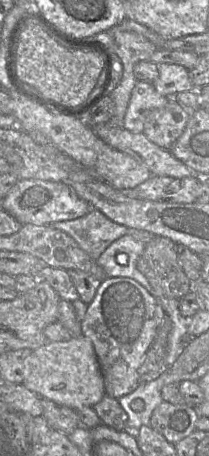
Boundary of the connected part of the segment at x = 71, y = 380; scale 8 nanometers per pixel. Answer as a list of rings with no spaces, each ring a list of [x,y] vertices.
[[[82,335],[63,342],[47,341],[24,360],[23,385],[43,399],[80,409],[93,407],[105,396],[104,379],[93,344]]]

